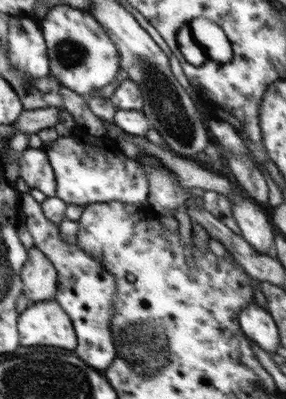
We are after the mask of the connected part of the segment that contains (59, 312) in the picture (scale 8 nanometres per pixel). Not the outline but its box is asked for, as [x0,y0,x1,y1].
[17,299,77,351]

